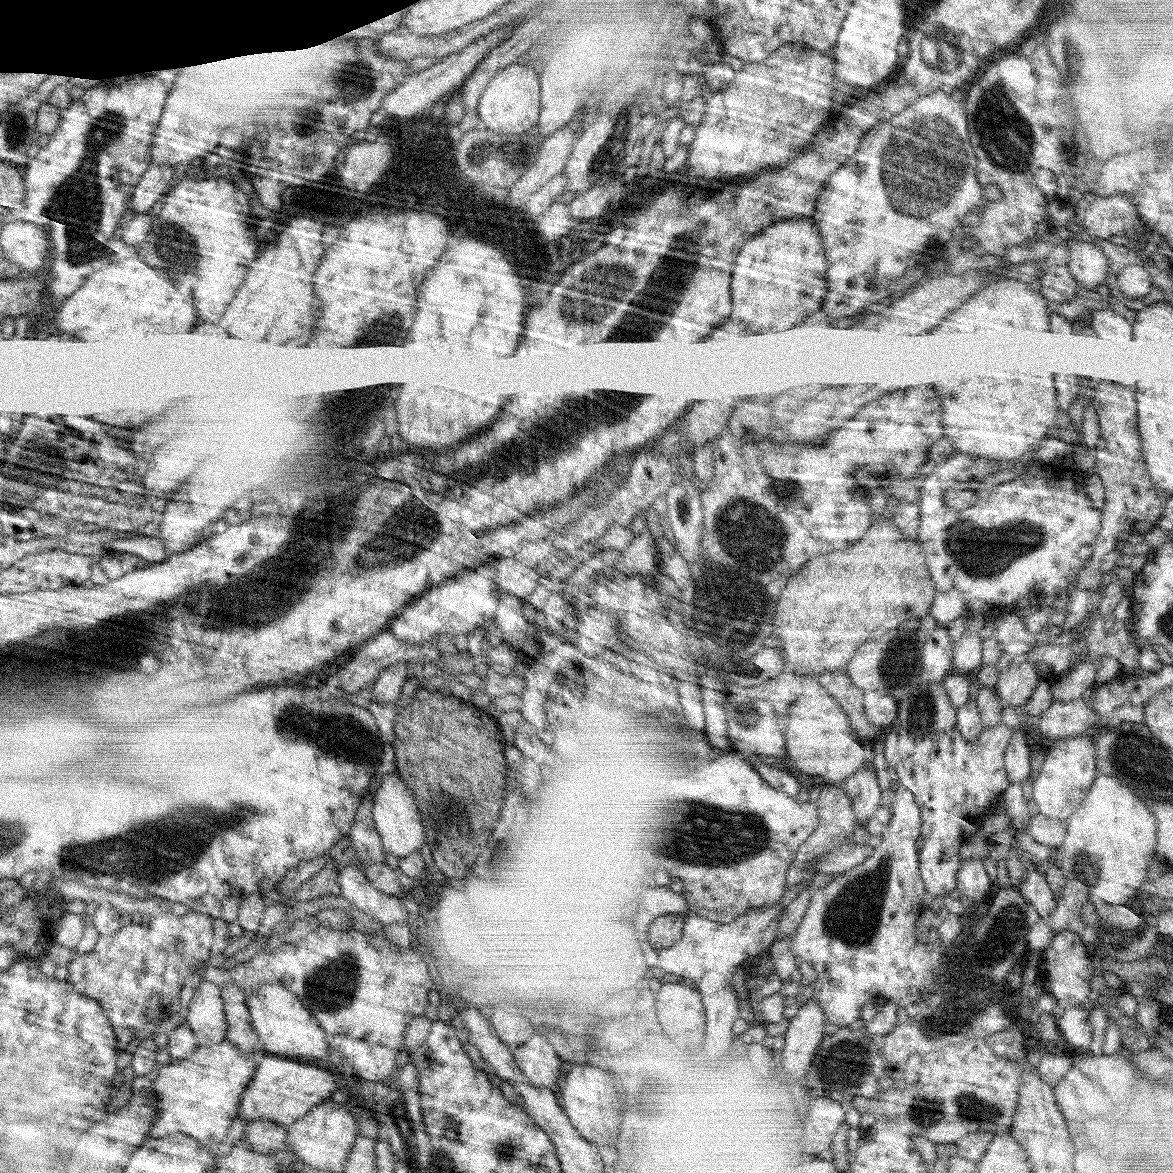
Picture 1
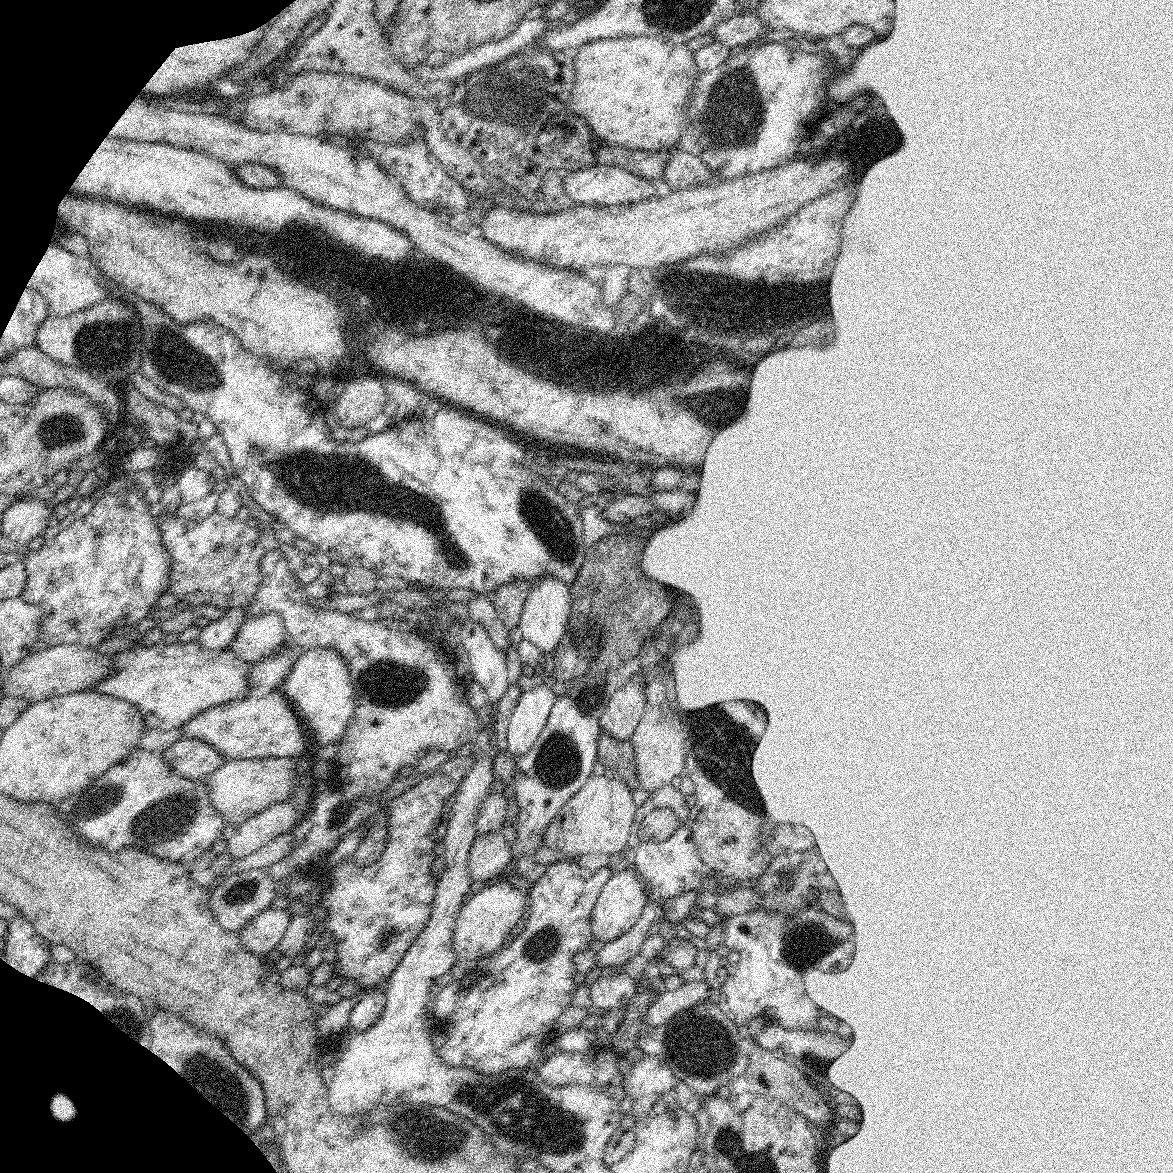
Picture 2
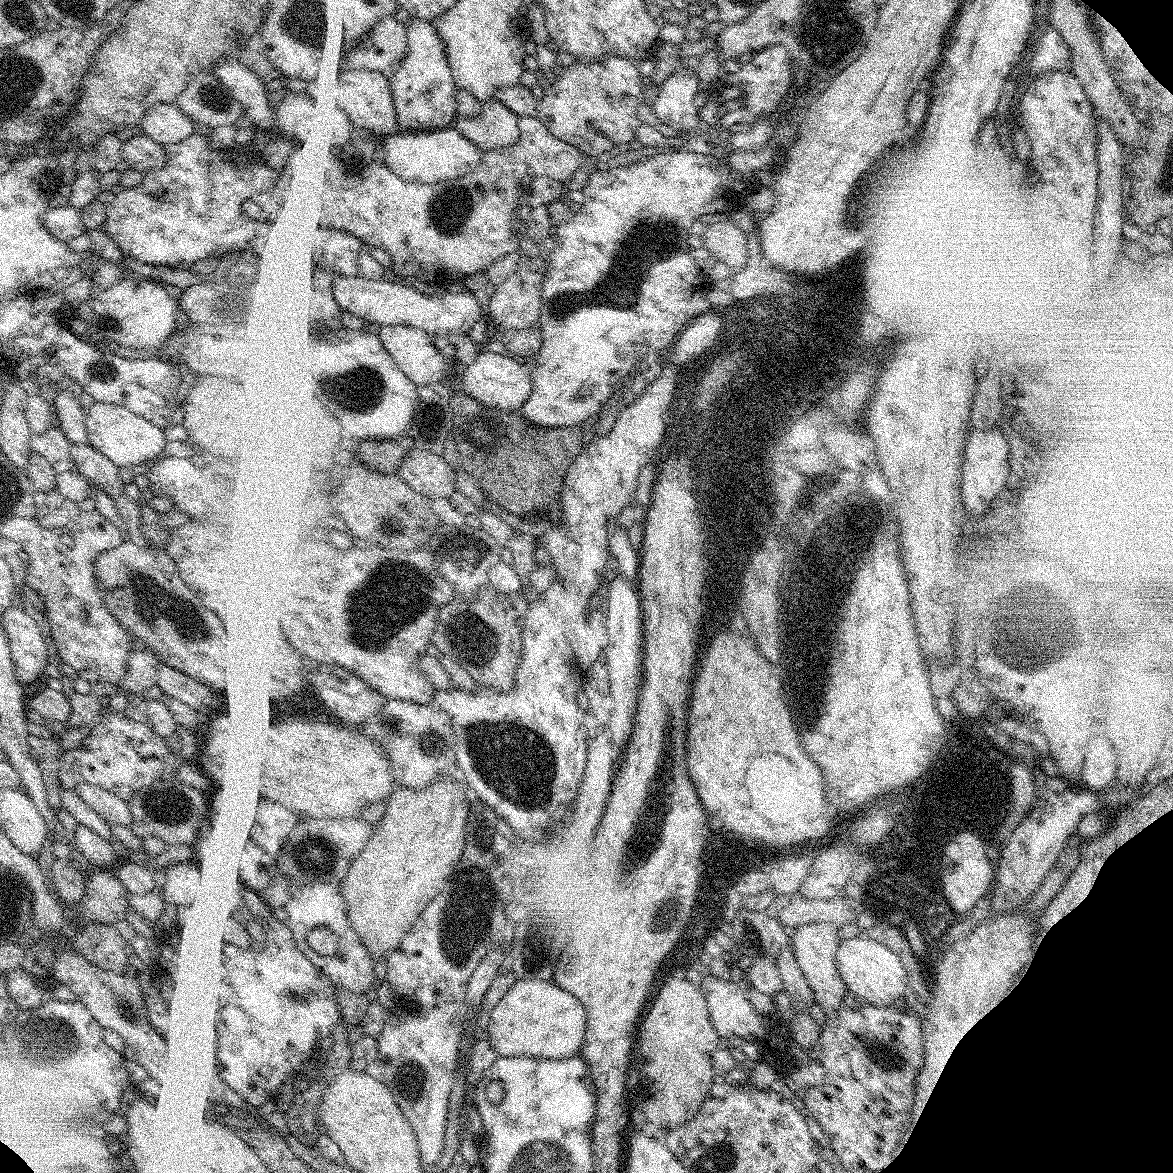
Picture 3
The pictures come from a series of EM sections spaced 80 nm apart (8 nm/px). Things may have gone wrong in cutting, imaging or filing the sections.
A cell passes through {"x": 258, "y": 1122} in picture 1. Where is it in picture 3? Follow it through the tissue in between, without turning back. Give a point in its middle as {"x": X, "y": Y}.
{"x": 383, "y": 48}

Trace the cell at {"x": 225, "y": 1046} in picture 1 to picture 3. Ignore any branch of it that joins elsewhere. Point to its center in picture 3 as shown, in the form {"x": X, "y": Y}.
{"x": 483, "y": 36}

